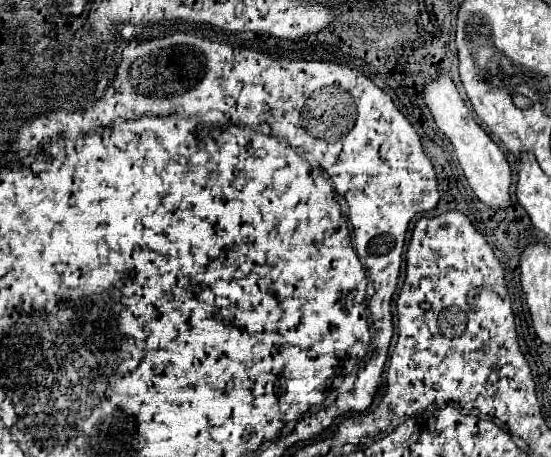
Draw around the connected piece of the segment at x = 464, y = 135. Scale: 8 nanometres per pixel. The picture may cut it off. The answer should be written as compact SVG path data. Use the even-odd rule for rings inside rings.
M441 73L437 79L427 81L423 97L425 97L425 103L435 117L437 127L453 143L459 165L463 167L463 173L469 181L469 187L479 197L479 201L487 207L497 207L497 209L511 207L511 179L513 177L511 177L511 167L507 163L507 157L497 147L497 143L481 129L481 125L473 119L465 101L459 95L455 83L451 81L451 77L447 73Z

